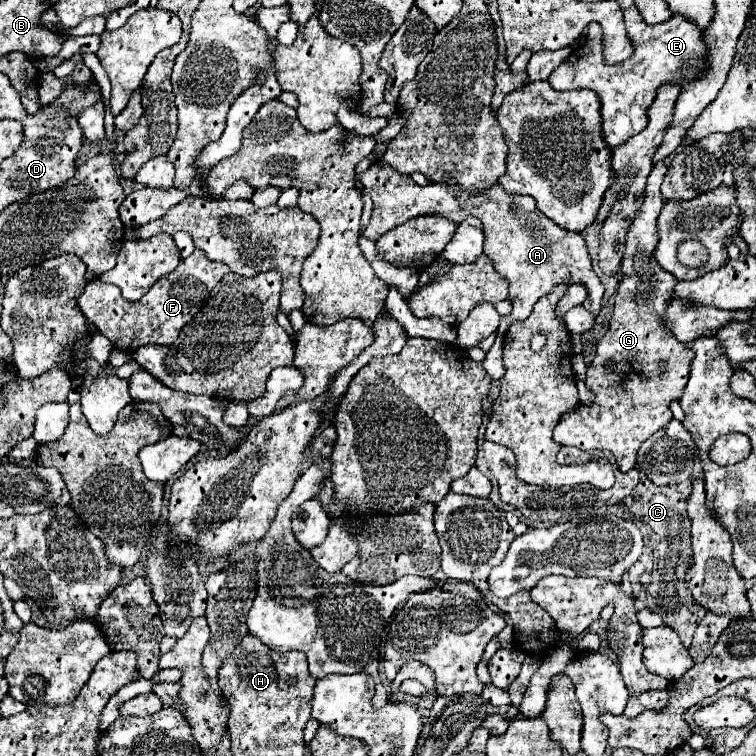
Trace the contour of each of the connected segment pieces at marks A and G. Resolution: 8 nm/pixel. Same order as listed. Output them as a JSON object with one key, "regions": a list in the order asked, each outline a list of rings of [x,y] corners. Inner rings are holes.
{"regions":[[[[376,160],[366,172],[358,176],[358,180],[374,200],[374,212],[364,232],[364,236],[374,242],[406,220],[418,216],[442,216],[454,224],[464,220],[464,216],[480,218],[486,230],[484,254],[492,258],[496,272],[510,282],[508,298],[514,306],[508,316],[500,318],[496,336],[504,336],[514,322],[526,320],[538,298],[548,294],[558,282],[582,282],[590,292],[584,308],[594,316],[600,312],[604,286],[592,270],[584,238],[576,232],[562,230],[558,224],[552,224],[552,220],[546,220],[530,196],[506,194],[500,184],[494,184],[482,192],[464,192],[458,184],[450,186],[446,182],[430,182],[428,186],[418,186],[408,174],[394,170],[382,160]]],[[[664,162],[652,168],[644,192],[646,200],[626,236],[626,250],[620,266],[622,280],[614,296],[610,326],[596,344],[596,356],[588,366],[586,376],[586,386],[596,394],[596,400],[590,406],[580,404],[572,414],[562,416],[554,430],[554,440],[562,446],[574,446],[588,452],[612,452],[622,472],[634,468],[640,444],[672,420],[670,402],[680,400],[694,356],[694,352],[686,344],[678,342],[666,328],[664,312],[672,302],[678,280],[652,260],[652,248],[658,240],[656,218],[662,208],[660,184],[664,174]],[[608,364],[614,368],[610,370]]]]}

